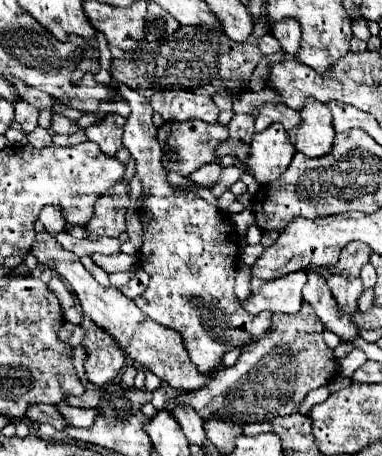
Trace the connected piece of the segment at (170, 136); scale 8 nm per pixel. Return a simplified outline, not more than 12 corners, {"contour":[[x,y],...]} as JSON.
{"contour":[[165,122],[159,142],[177,150],[165,170],[187,176],[213,162],[223,124]]}

